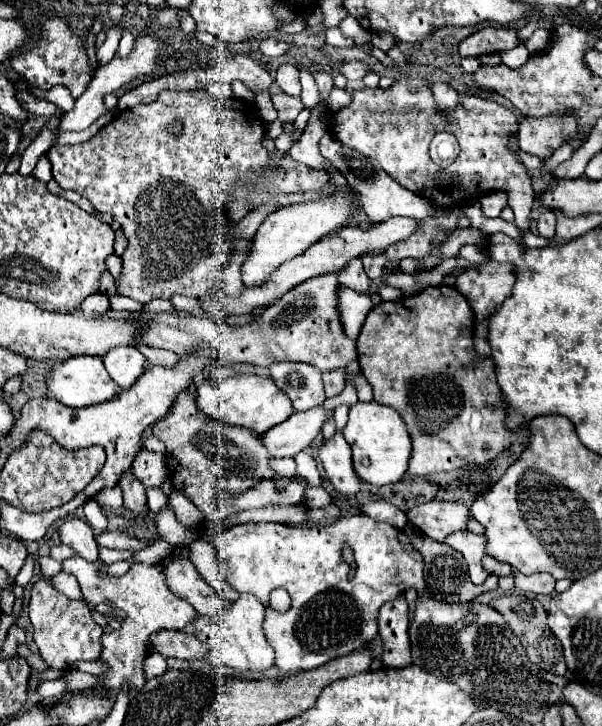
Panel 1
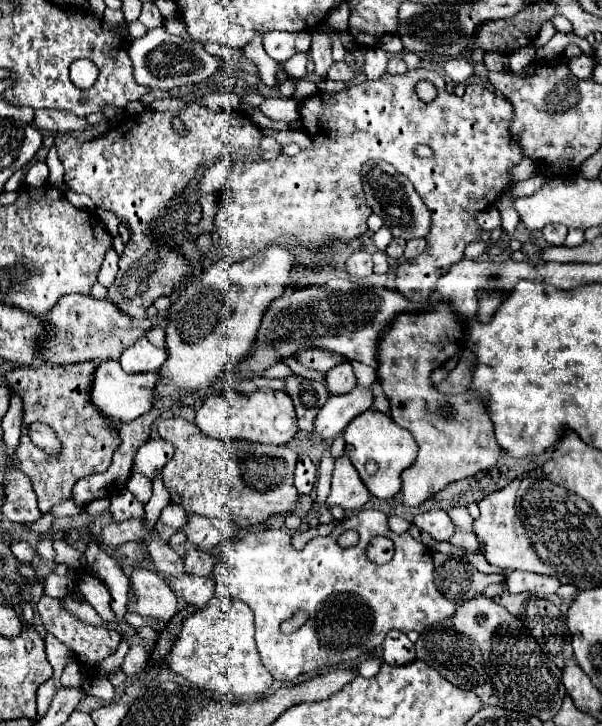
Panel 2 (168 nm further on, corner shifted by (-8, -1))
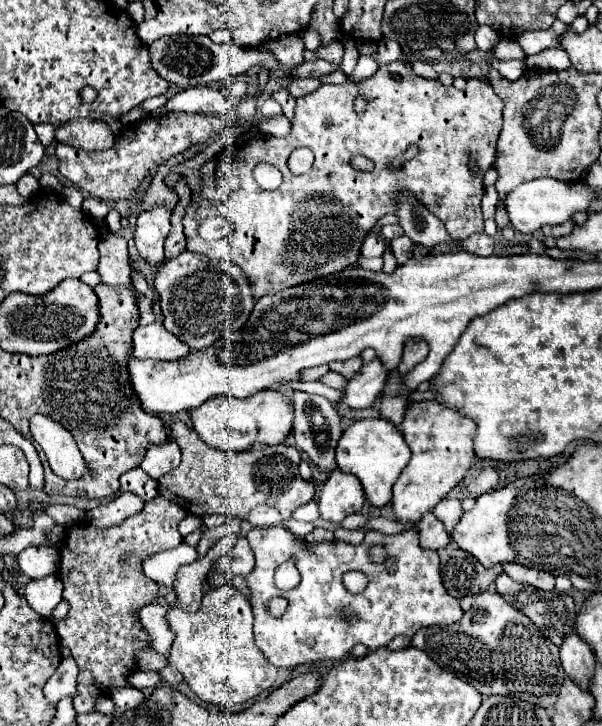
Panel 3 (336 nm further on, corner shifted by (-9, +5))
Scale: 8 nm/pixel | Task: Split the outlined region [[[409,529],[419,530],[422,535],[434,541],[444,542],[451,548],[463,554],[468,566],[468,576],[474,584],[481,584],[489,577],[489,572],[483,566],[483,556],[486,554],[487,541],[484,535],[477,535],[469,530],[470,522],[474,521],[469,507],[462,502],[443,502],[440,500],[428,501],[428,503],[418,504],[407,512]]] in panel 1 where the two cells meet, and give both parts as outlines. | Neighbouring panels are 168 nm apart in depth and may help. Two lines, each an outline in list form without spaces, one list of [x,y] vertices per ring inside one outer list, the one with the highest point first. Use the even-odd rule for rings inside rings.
[[[440,500],[418,504],[407,512],[409,529],[419,530],[434,541],[444,542],[451,533],[468,530],[474,521],[469,507],[462,502]]]
[[[468,530],[451,533],[444,543],[463,554],[468,566],[468,576],[474,584],[481,584],[489,577],[489,572],[483,566],[483,556],[486,554],[487,541],[484,535],[477,535]]]

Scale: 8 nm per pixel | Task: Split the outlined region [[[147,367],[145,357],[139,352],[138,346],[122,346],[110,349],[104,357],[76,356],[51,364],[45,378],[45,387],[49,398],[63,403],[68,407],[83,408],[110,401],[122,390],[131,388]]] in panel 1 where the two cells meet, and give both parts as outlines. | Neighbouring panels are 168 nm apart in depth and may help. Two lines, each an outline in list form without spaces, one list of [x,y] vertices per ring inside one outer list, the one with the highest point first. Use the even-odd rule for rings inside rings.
[[[138,346],[115,347],[102,359],[111,380],[121,390],[131,388],[147,367],[146,359],[139,352]]]
[[[76,356],[60,362],[51,364],[51,369],[45,378],[45,387],[49,398],[63,403],[68,407],[83,408],[110,401],[122,393],[121,388],[111,380],[111,376],[105,370],[103,359],[96,356]]]

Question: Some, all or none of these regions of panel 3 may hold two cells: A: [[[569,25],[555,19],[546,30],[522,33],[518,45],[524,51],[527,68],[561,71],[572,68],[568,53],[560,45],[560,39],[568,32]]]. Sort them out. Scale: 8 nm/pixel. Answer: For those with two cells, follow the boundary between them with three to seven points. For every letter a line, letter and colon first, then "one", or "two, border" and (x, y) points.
A: two, border (560, 47), (548, 47), (537, 53), (525, 56)

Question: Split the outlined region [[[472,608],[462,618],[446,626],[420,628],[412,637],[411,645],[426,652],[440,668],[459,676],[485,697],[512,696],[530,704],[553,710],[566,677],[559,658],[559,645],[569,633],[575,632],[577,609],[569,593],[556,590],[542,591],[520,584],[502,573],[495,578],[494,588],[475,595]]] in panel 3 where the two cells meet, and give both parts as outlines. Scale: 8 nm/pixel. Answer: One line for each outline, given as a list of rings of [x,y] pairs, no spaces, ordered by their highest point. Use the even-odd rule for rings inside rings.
[[[502,573],[495,578],[494,591],[500,594],[504,600],[508,601],[513,608],[519,610],[528,616],[537,628],[540,629],[540,633],[543,633],[548,640],[551,640],[556,647],[562,645],[562,642],[569,633],[575,632],[574,628],[577,621],[577,609],[573,598],[569,593],[556,592],[556,590],[542,591],[534,588],[533,586],[520,584],[515,580],[512,580],[510,576]]]
[[[494,589],[479,592],[473,602],[472,608],[454,624],[420,628],[411,638],[411,645],[426,652],[440,668],[459,676],[485,697],[512,696],[553,710],[566,677],[559,647]]]

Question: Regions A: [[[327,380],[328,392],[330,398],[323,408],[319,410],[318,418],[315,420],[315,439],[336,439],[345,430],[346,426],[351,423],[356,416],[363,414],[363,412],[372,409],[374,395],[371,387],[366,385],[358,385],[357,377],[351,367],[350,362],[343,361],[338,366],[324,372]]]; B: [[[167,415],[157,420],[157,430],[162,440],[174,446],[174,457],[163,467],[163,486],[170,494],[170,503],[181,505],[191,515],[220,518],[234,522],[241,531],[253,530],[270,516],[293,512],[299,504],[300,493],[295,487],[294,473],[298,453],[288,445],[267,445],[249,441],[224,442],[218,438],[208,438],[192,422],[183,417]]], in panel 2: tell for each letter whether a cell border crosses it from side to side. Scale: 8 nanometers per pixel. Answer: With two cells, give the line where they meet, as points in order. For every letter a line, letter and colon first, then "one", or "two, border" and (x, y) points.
A: two, border (357, 385), (344, 393), (332, 393), (330, 395)
B: one

